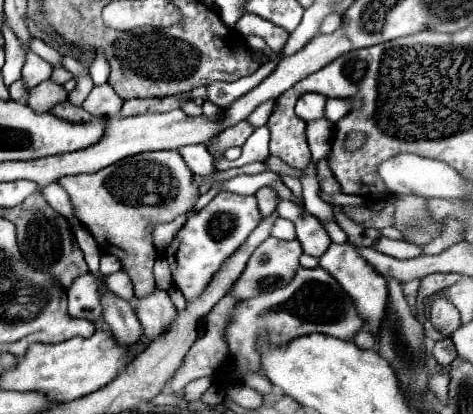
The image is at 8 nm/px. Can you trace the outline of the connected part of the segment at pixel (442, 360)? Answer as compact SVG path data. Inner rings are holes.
M450 337L446 339L440 339L434 343L434 349L432 349L432 357L440 363L440 365L450 365L456 357L456 347L452 343Z

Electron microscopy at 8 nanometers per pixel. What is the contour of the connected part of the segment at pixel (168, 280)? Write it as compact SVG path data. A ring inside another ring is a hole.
M164 257L156 259L156 265L154 265L154 277L156 277L156 287L158 289L170 289L172 285L172 275L170 275L170 269L168 269L168 263Z

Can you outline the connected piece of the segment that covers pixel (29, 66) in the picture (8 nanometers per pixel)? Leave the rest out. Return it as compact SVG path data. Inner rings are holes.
M28 49L26 63L22 67L22 79L26 81L26 91L30 91L34 85L50 79L50 73L52 73L52 65Z

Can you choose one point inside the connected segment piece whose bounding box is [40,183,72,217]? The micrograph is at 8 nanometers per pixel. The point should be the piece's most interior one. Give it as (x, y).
(56, 196)

